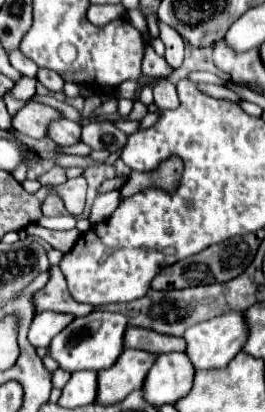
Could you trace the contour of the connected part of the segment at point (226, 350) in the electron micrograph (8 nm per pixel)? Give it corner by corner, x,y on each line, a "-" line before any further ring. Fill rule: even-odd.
227,313
209,321
203,321
199,325
193,325
191,329
187,329
187,333
183,335
187,341
187,357
193,363
193,367
199,371
207,371
208,369
219,369
227,367
227,363
241,351
245,337
247,337
247,325
243,319
243,313

